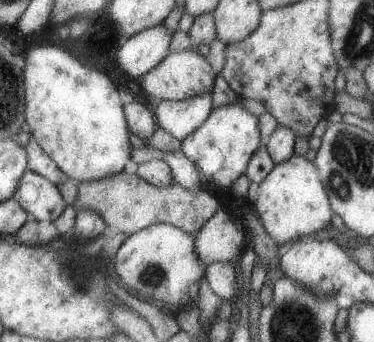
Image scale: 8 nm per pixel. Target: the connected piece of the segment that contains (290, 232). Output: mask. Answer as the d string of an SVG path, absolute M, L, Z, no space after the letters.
M294 154L285 162L274 164L271 172L258 184L257 192L257 198L251 207L264 231L279 245L291 244L291 240L299 239L300 236L302 238L309 237L309 234L315 236L315 232L327 229L328 225L331 226L330 220L334 212L331 210L328 196L315 165L304 156L300 157Z

